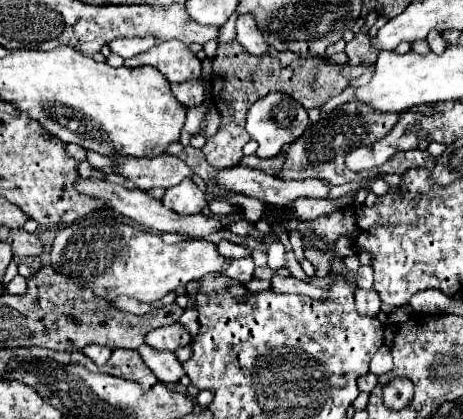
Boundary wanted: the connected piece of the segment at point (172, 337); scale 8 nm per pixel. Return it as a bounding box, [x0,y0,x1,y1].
[145,323,191,351]

